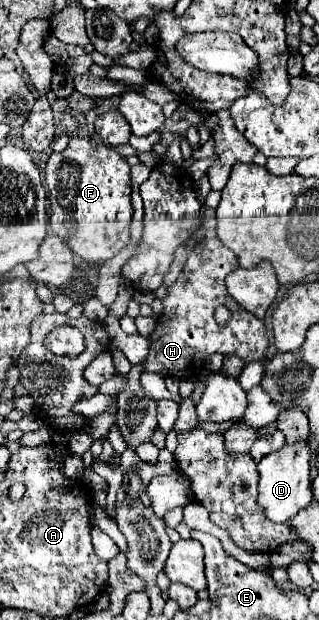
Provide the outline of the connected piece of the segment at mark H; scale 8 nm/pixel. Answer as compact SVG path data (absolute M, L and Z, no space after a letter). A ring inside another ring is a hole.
M203 238L187 258L177 282L169 288L169 294L163 298L163 314L157 318L157 326L149 336L149 356L145 360L143 370L159 372L163 376L175 378L195 378L205 364L205 358L213 352L221 352L225 356L239 356L245 362L261 360L267 350L267 334L265 324L257 316L251 316L247 310L239 308L239 304L225 290L225 276L237 268L235 254L225 248L217 238ZM225 304L233 316L229 324L219 326L213 320L213 310Z

